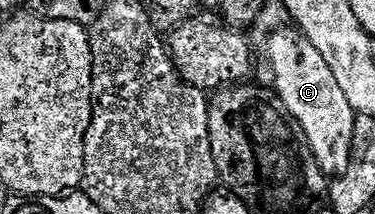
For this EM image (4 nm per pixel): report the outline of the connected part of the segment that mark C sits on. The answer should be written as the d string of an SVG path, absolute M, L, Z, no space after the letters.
M298 30L279 31L271 39L267 51L271 54L271 67L275 70L274 90L285 109L299 123L311 151L323 174L328 177L344 175L351 164L351 146L355 136L355 110L345 98L333 69L317 53L317 49Z

